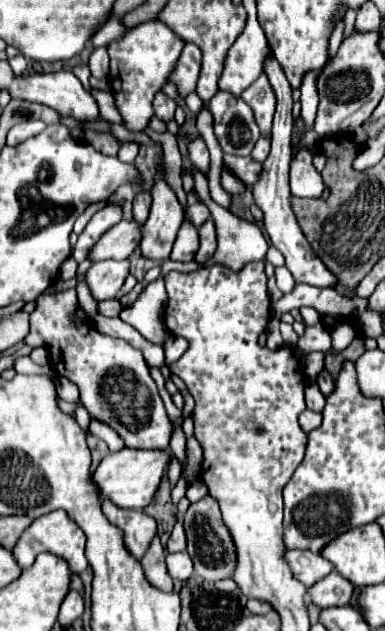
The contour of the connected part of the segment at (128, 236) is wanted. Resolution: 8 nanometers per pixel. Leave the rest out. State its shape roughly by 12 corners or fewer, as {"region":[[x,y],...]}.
{"region":[[122,219],[92,249],[92,261],[128,259],[142,225]]}

